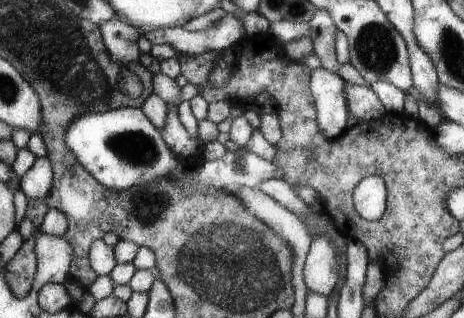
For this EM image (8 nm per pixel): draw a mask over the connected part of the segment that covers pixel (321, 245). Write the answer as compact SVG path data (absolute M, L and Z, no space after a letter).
M326 234L311 238L310 250L303 268L307 292L312 290L316 294L328 297L338 284L338 274L340 274L338 250L332 244L332 240Z

